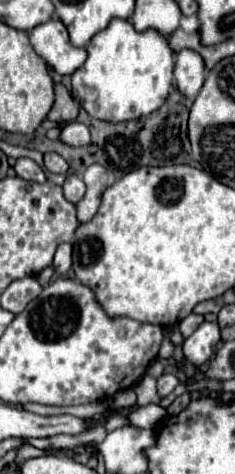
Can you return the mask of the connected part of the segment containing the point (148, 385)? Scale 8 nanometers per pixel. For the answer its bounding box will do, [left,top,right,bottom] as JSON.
[134,376,162,407]

